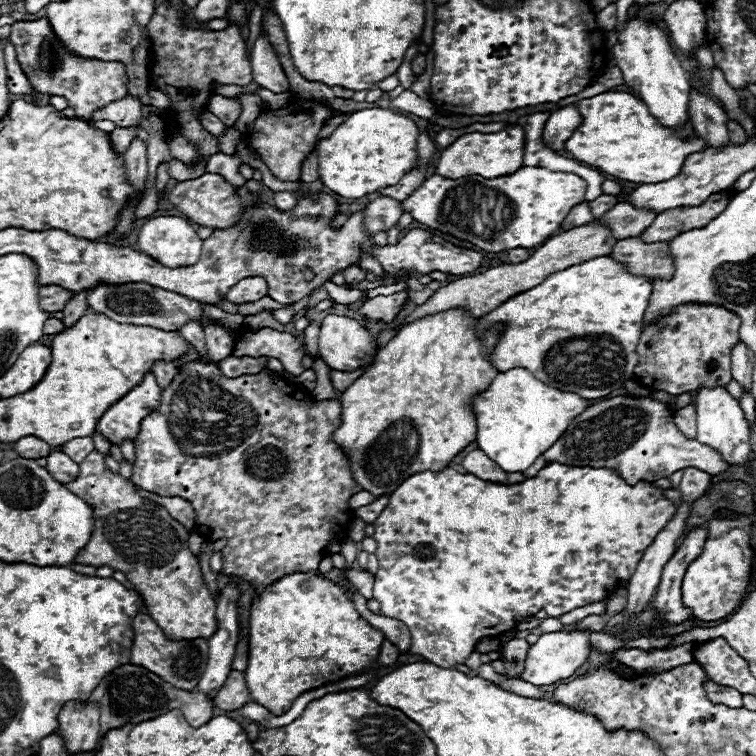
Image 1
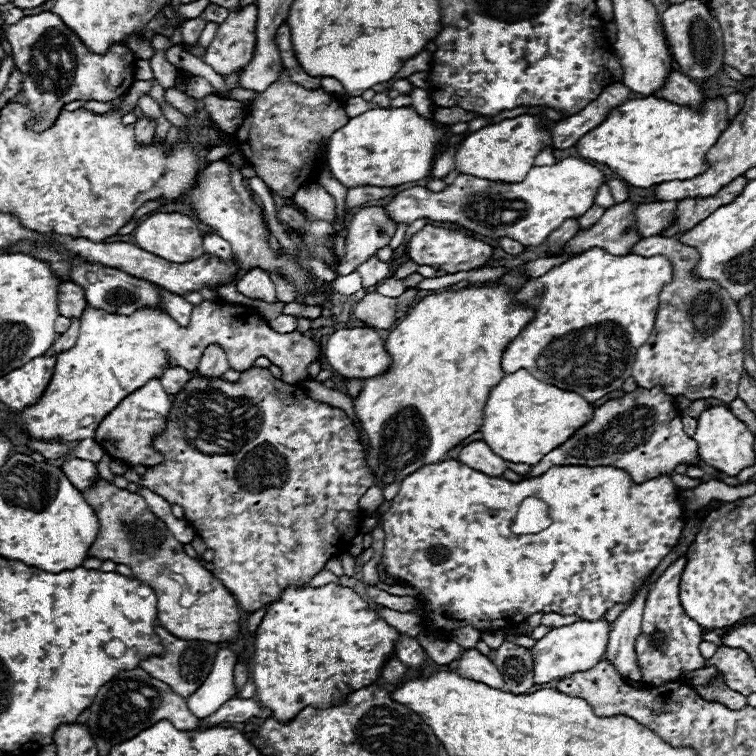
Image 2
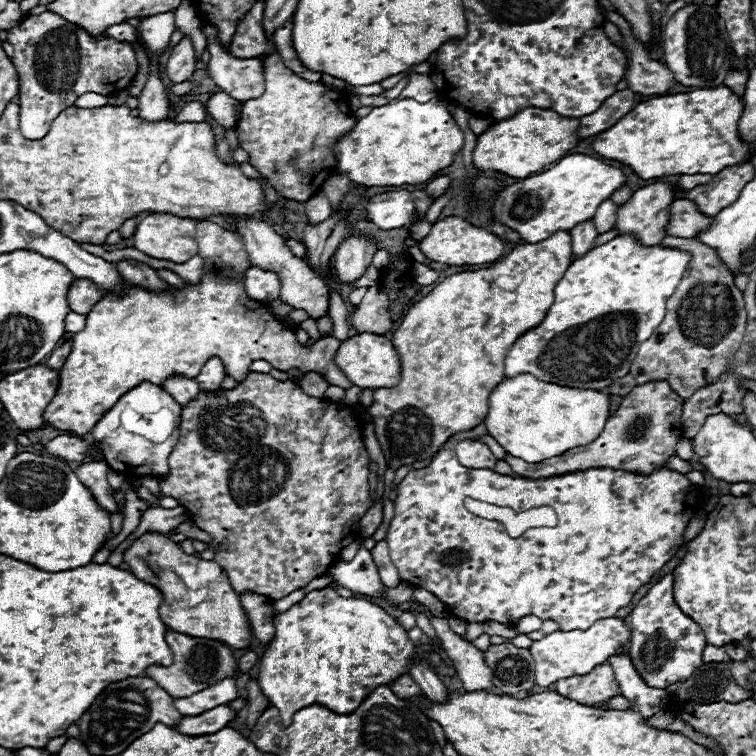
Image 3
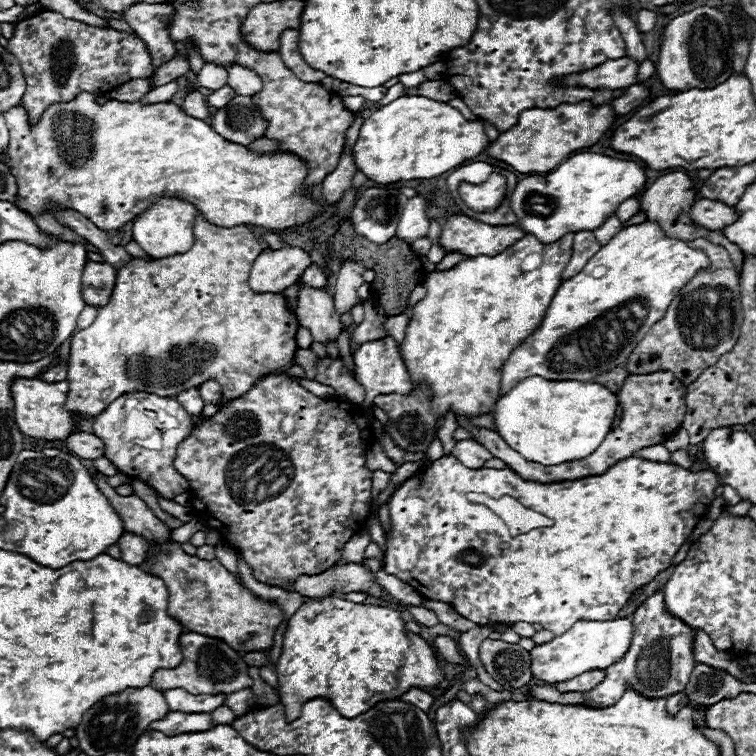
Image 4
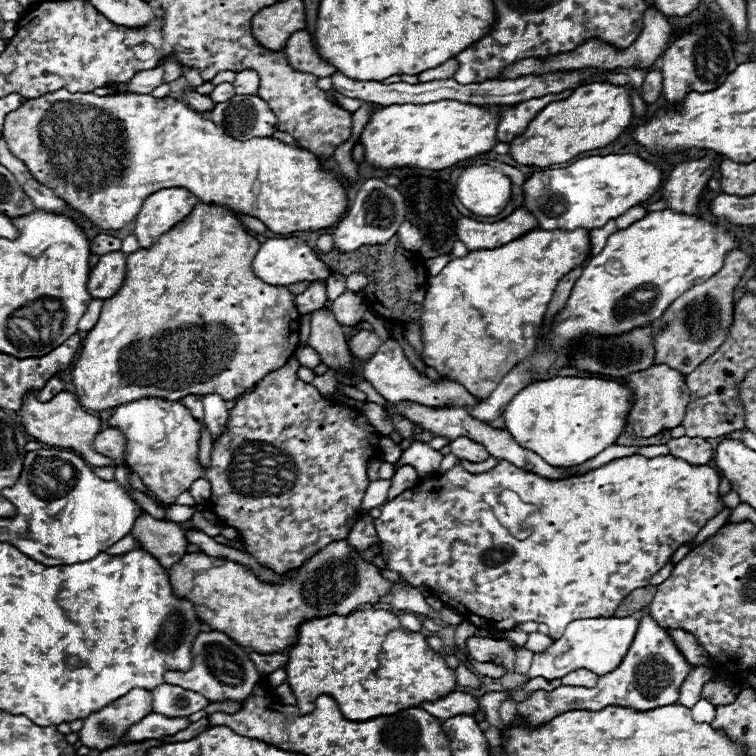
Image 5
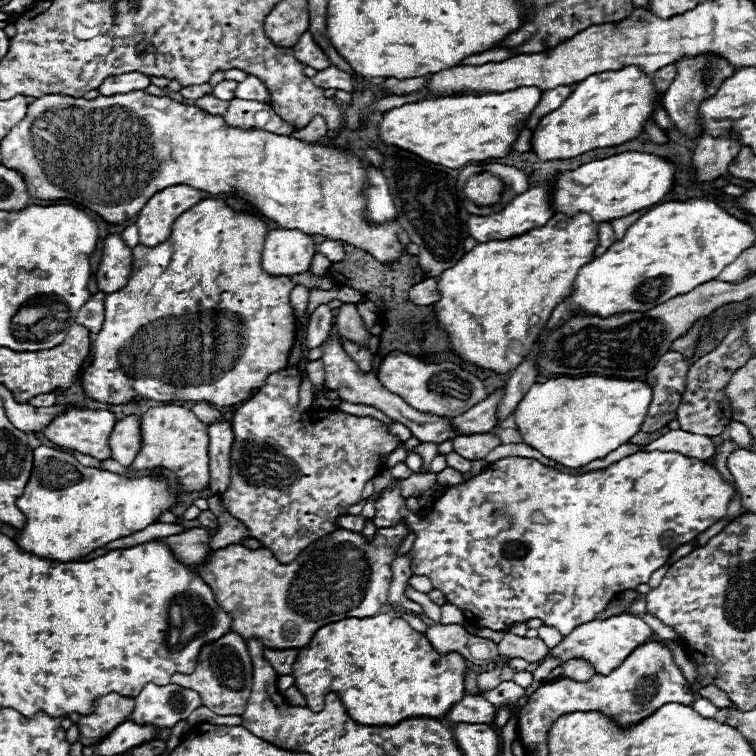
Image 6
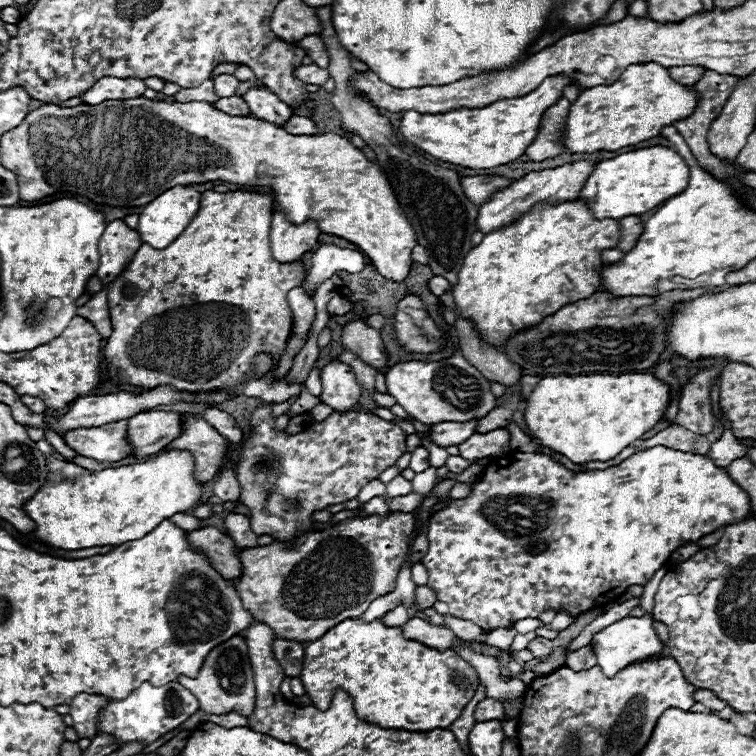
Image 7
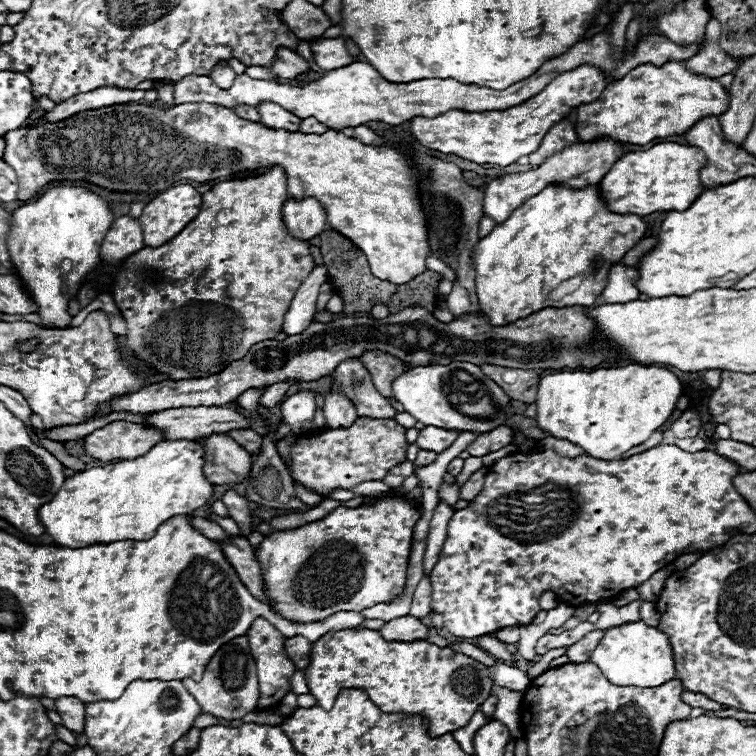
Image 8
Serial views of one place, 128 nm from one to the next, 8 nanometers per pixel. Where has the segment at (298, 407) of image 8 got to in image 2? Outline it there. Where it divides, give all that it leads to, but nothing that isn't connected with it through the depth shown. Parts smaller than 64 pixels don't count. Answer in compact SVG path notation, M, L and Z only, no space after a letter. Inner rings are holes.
M204 300L200 306L194 306L188 328L180 328L166 312L156 308L138 310L132 316L86 308L80 316L78 340L70 350L56 356L54 374L42 398L22 412L12 414L10 420L18 422L32 438L64 442L94 438L98 424L112 408L148 380L160 378L166 368L182 366L196 372L198 358L208 344L220 344L230 368L240 372L252 368L260 356L266 356L282 370L284 382L288 384L306 380L310 362L320 354L320 346L310 338L300 332L278 334L252 308L238 304Z

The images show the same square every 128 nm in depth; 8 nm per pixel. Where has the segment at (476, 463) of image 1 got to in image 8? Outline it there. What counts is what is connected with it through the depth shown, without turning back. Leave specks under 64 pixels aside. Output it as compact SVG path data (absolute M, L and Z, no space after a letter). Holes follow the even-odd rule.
M498 426L498 430L490 430L490 432L486 432L486 434L480 434L480 436L466 448L466 452L468 452L470 456L482 458L482 456L486 456L486 454L490 454L490 452L496 452L496 450L508 446L508 444L512 442L512 436L514 436L512 428L508 428L508 426Z

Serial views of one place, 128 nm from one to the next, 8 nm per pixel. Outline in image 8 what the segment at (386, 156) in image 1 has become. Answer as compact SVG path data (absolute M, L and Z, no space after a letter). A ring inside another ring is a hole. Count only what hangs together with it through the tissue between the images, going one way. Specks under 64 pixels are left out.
M578 66L574 70L562 72L550 84L546 84L536 96L526 102L506 108L506 110L484 110L484 112L462 112L450 110L436 118L412 118L410 132L412 136L426 148L438 150L442 154L454 154L458 158L476 162L476 164L492 164L492 166L508 166L516 162L520 156L534 152L546 132L560 122L572 108L580 104L588 104L596 100L606 86L604 76L594 66Z

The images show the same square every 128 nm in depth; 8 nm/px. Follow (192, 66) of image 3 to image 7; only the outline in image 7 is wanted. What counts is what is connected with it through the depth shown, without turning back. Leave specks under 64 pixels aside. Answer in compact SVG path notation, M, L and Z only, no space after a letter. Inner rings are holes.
M100 78L86 94L82 94L84 104L100 104L102 100L114 98L138 98L146 90L140 78Z

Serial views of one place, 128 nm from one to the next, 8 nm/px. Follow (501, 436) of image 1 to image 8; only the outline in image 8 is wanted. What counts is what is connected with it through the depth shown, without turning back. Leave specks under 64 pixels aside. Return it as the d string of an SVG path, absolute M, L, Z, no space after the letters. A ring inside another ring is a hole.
M630 364L626 368L596 368L590 372L554 372L540 378L536 392L536 424L548 436L568 440L580 446L588 456L598 460L618 460L620 454L632 446L642 444L650 434L660 428L682 394L682 384L676 374L658 366Z

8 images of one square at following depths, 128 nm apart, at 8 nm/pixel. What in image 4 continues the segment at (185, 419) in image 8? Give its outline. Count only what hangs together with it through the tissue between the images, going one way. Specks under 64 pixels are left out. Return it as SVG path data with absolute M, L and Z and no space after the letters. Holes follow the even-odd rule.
M78 432L78 434L70 434L64 440L64 448L82 458L82 460L96 460L100 456L104 456L104 444L98 436L94 434L86 434L86 432Z

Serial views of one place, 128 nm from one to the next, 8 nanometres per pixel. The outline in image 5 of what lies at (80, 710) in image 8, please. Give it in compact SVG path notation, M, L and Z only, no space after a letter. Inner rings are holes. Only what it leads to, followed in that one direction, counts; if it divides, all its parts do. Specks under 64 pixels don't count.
M134 688L122 698L110 702L98 712L84 718L84 726L78 732L80 742L98 752L110 746L122 746L122 736L134 722L140 722L150 710L150 690Z

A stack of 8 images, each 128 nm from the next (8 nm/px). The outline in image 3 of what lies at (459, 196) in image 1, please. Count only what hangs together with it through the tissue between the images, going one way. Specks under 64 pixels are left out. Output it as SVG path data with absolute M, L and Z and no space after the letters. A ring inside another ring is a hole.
M570 154L560 158L548 170L528 176L522 182L506 186L490 208L490 216L520 234L522 240L534 244L546 240L558 230L570 230L578 222L594 216L602 200L610 198L616 188L624 184L624 172L584 154ZM408 190L376 194L366 204L368 220L380 230L394 230L402 226L410 228L410 216L414 210L416 208Z

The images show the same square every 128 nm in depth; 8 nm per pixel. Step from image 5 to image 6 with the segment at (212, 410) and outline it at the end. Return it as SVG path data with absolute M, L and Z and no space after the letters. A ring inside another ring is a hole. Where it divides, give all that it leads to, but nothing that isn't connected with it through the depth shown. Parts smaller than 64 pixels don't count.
M228 420L214 422L208 426L208 458L210 458L210 488L214 494L222 494L230 480L230 448L232 448L232 428Z

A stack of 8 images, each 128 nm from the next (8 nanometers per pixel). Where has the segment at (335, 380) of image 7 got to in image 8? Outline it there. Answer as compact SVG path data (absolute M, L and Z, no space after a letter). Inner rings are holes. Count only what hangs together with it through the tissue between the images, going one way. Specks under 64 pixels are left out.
M328 390L324 392L324 416L326 424L330 428L340 428L340 426L350 426L356 420L356 410L354 404L338 390Z

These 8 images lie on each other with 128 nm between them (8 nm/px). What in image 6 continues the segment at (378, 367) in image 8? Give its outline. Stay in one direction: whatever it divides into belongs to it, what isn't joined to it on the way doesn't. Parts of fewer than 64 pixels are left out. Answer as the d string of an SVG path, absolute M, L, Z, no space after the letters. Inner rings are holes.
M342 304L336 310L334 326L342 338L358 342L358 344L368 344L370 334L368 334L368 330L366 330L366 326L358 314L356 304Z

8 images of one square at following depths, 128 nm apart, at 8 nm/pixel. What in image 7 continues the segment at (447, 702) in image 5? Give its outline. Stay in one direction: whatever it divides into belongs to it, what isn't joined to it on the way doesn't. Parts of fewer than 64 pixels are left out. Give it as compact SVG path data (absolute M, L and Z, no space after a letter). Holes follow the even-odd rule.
M484 698L478 702L474 710L474 720L476 722L488 722L488 720L502 720L504 718L504 708L498 700L494 698Z

